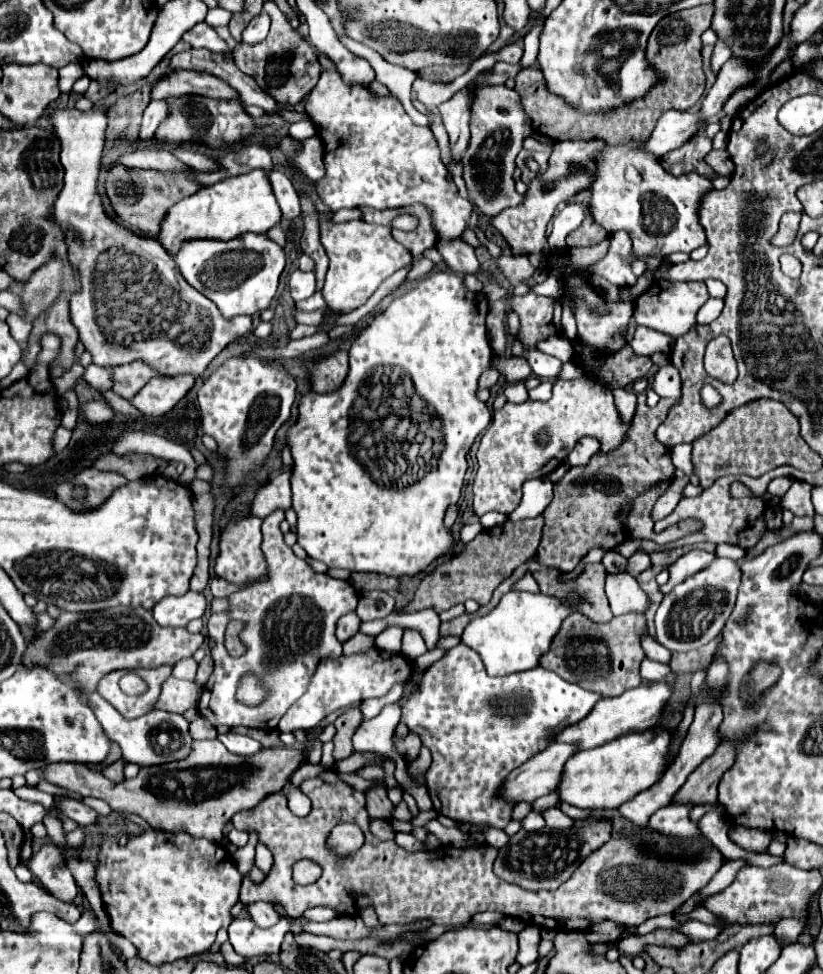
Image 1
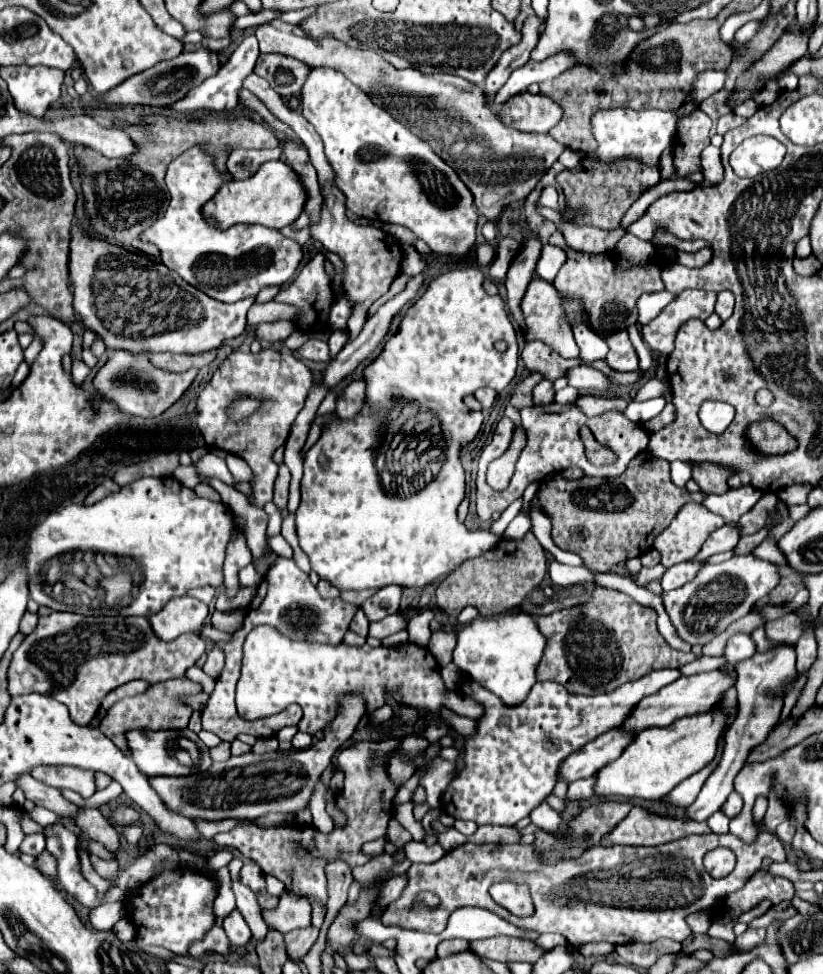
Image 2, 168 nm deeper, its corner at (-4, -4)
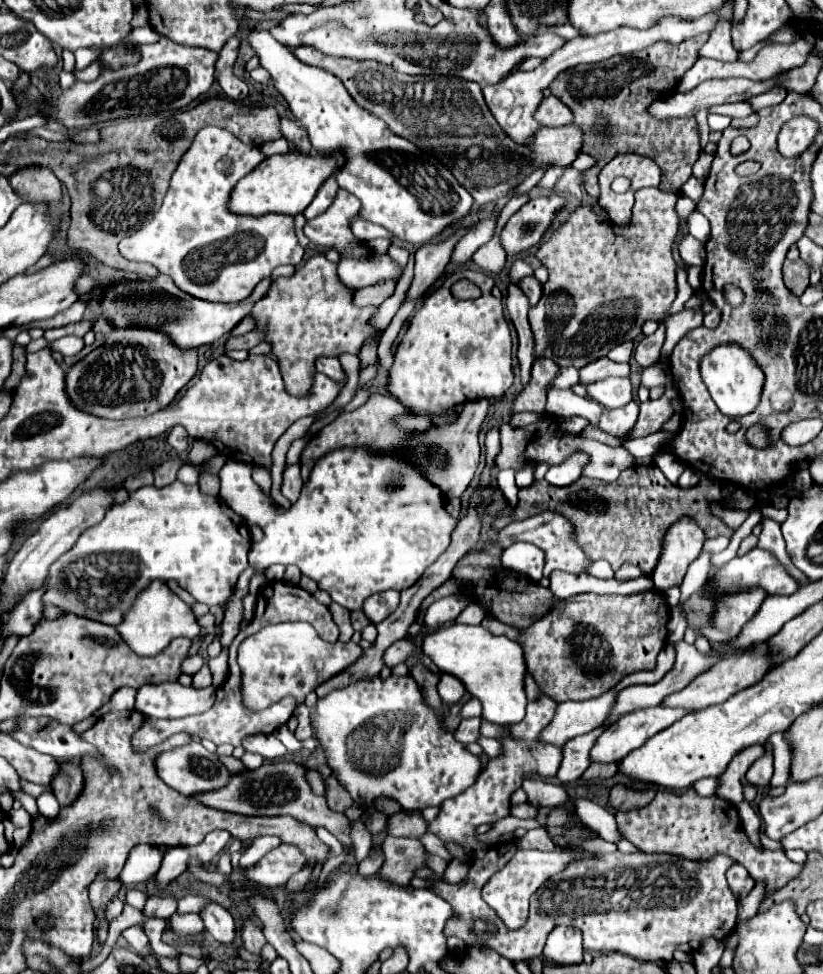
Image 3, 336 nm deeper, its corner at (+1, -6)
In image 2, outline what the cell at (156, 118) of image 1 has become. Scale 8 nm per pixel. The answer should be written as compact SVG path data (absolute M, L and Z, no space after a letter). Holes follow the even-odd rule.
M246 35L244 41L232 51L230 59L226 65L220 67L220 71L214 75L214 77L208 77L208 83L204 81L202 85L198 85L196 89L192 89L184 99L176 101L176 105L172 105L174 109L178 109L180 113L186 113L186 115L194 115L202 109L206 111L232 111L238 101L240 101L240 89L242 89L242 81L254 71L254 65L256 65L256 59L258 59L260 51L258 51L258 41L254 35Z

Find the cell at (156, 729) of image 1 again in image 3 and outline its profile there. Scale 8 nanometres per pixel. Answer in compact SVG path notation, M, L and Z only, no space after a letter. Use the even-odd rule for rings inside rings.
M191 741L187 747L177 747L177 749L159 753L155 757L155 771L169 787L179 791L181 795L193 795L193 793L201 793L201 791L209 791L209 789L219 789L227 783L227 777L229 777L229 771L217 759L217 755L209 753L197 741Z

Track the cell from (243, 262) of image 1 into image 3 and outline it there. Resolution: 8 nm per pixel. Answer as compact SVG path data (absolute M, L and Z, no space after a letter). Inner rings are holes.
M213 125L203 127L195 135L191 147L183 153L175 173L171 175L163 207L147 225L143 225L139 231L135 231L119 243L121 255L131 261L147 261L155 265L159 273L169 275L181 291L197 299L217 303L239 303L241 299L247 299L255 285L261 279L269 277L271 271L279 265L297 267L303 259L303 247L297 243L297 237L293 233L293 217L273 213L263 217L239 217L227 211L229 193L235 187L235 183L253 167L257 167L263 159L265 157L259 151L259 147L241 143L227 129Z

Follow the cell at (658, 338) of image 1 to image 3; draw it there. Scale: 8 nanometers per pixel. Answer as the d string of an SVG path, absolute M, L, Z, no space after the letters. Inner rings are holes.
M597 359L595 363L589 363L587 367L579 369L579 375L581 375L583 383L591 383L591 381L605 379L605 377L611 377L611 375L625 377L629 373L631 373L629 363L615 363L611 359Z

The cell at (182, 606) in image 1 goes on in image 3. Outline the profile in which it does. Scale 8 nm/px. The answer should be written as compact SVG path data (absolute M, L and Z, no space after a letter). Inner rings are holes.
M153 581L145 591L137 595L133 607L125 613L125 619L121 625L117 625L117 629L119 635L125 639L125 643L141 657L153 657L161 653L175 637L193 639L201 631L191 607L161 581Z

